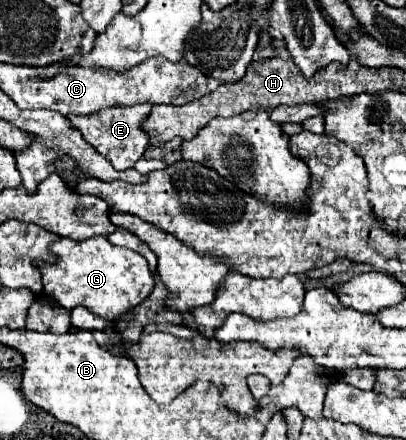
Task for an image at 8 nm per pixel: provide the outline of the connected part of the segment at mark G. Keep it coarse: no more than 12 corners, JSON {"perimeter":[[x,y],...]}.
{"perimeter":[[107,236],[51,244],[43,290],[111,322],[153,290],[147,260]]}

